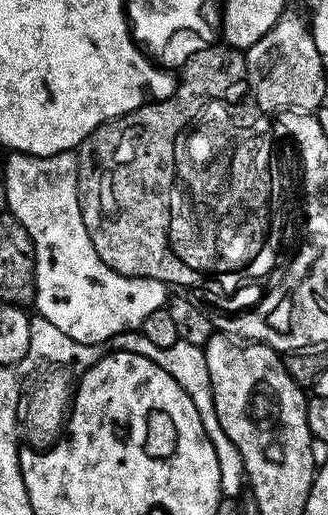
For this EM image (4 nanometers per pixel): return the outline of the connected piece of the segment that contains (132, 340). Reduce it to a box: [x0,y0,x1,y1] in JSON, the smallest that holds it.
[111,330,247,497]

